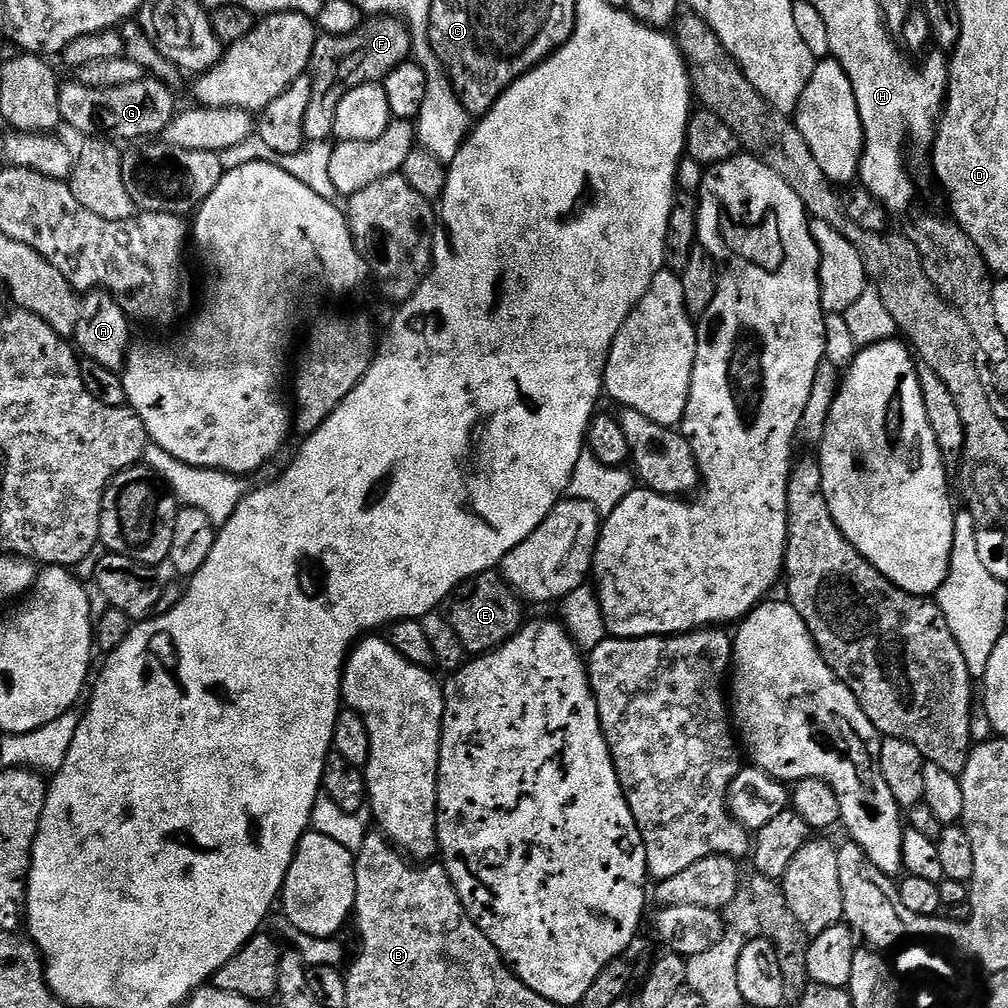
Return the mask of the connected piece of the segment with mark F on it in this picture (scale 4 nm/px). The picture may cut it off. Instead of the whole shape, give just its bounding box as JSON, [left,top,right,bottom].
[305,16,412,141]

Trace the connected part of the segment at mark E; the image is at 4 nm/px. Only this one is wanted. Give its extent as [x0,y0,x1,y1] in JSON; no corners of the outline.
[446,571,526,654]

